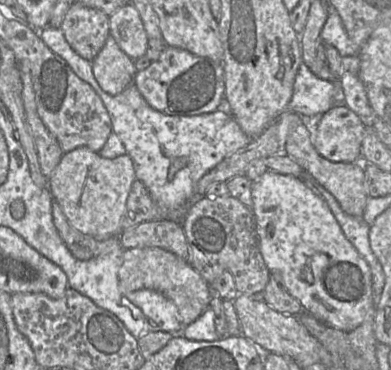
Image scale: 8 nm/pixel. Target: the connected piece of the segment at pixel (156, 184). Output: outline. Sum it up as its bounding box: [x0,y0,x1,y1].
[39,26,252,223]

